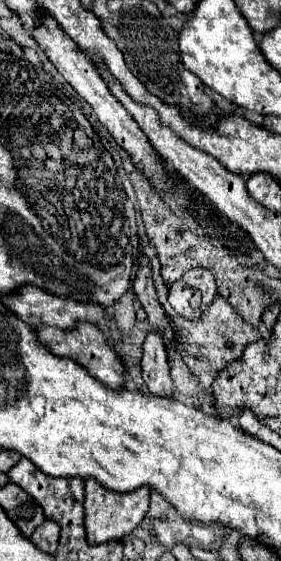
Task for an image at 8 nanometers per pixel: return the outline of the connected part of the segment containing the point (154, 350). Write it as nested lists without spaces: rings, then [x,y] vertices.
[[[150,333],[144,341],[142,379],[152,395],[174,399],[174,383],[170,379],[168,353],[164,347],[164,339],[158,333]]]

